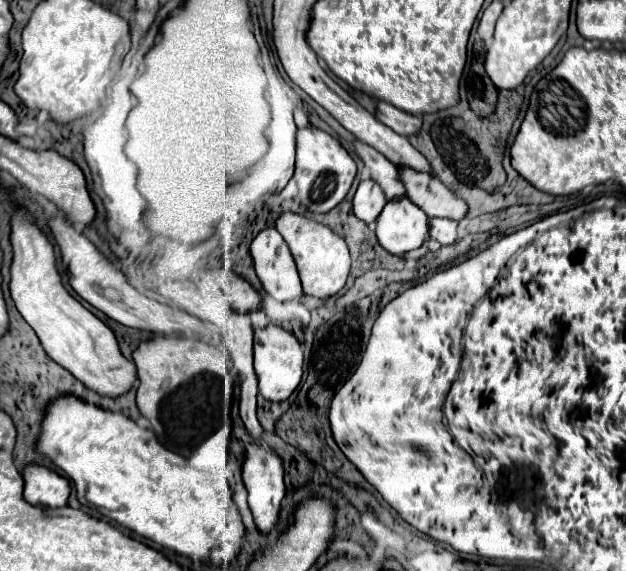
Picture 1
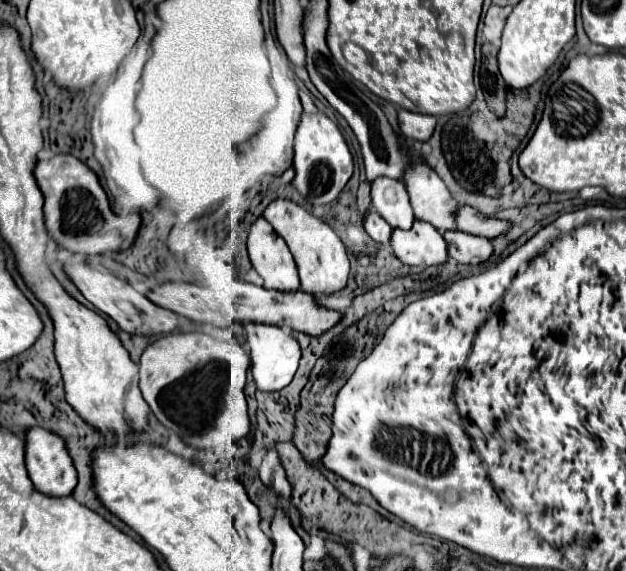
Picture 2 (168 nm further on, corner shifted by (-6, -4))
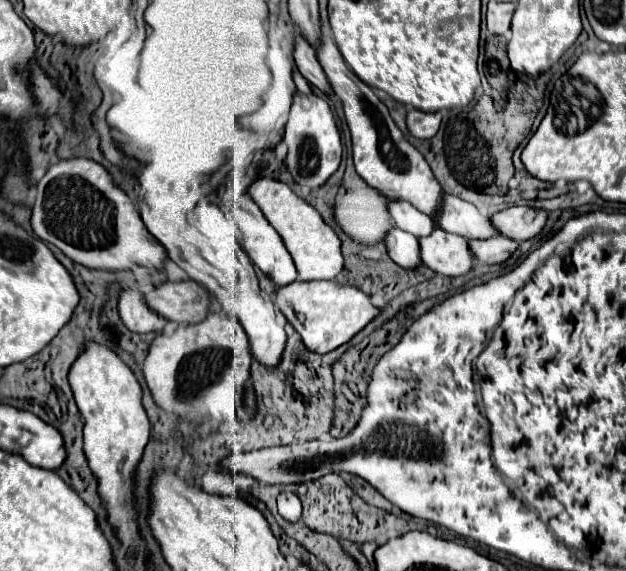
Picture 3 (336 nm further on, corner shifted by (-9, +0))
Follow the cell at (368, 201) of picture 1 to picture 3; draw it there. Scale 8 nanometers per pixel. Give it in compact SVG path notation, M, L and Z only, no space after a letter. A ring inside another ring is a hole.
M398 228L388 230L384 244L388 248L390 258L402 266L402 268L414 268L420 262L418 256L418 238L412 238L408 232L402 232Z

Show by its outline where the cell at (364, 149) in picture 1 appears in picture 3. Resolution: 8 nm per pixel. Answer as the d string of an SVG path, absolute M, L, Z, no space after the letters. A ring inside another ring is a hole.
M388 198L388 212L390 212L390 220L396 228L412 234L412 236L428 236L434 230L434 224L430 220L430 216L418 212L410 202L406 200L390 200Z

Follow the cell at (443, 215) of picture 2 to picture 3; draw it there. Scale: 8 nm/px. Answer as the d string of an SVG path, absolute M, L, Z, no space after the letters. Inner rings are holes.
M444 194L444 204L442 210L434 216L434 224L446 232L460 234L466 240L490 238L496 234L488 216L480 214L474 204L452 194Z

